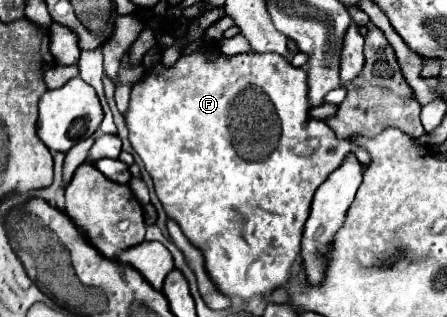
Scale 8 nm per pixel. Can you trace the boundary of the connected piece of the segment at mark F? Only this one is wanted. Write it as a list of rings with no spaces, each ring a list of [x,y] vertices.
[[[202,46],[198,52],[194,52],[190,56],[182,56],[172,68],[164,68],[162,64],[156,64],[156,68],[150,68],[150,72],[146,72],[144,80],[138,82],[132,88],[130,108],[126,112],[126,126],[130,130],[132,148],[142,158],[146,172],[154,180],[154,190],[156,190],[158,200],[162,202],[168,218],[178,222],[178,226],[182,228],[182,232],[190,240],[190,244],[196,246],[202,252],[206,274],[210,276],[214,286],[224,296],[250,300],[252,296],[272,294],[276,288],[286,286],[292,280],[294,268],[298,264],[304,222],[306,222],[306,218],[310,214],[312,196],[318,190],[318,186],[344,162],[344,158],[348,154],[354,154],[356,160],[362,166],[370,164],[370,154],[364,148],[352,144],[350,140],[342,140],[342,142],[336,140],[334,132],[326,126],[326,122],[312,120],[308,116],[308,110],[310,110],[310,104],[308,104],[308,76],[306,76],[304,68],[292,66],[286,58],[282,58],[280,54],[274,54],[274,52],[266,52],[266,54],[246,52],[246,54],[238,54],[238,56],[232,56],[232,58],[220,56],[216,60],[210,60],[208,52],[212,48],[214,46]]]

